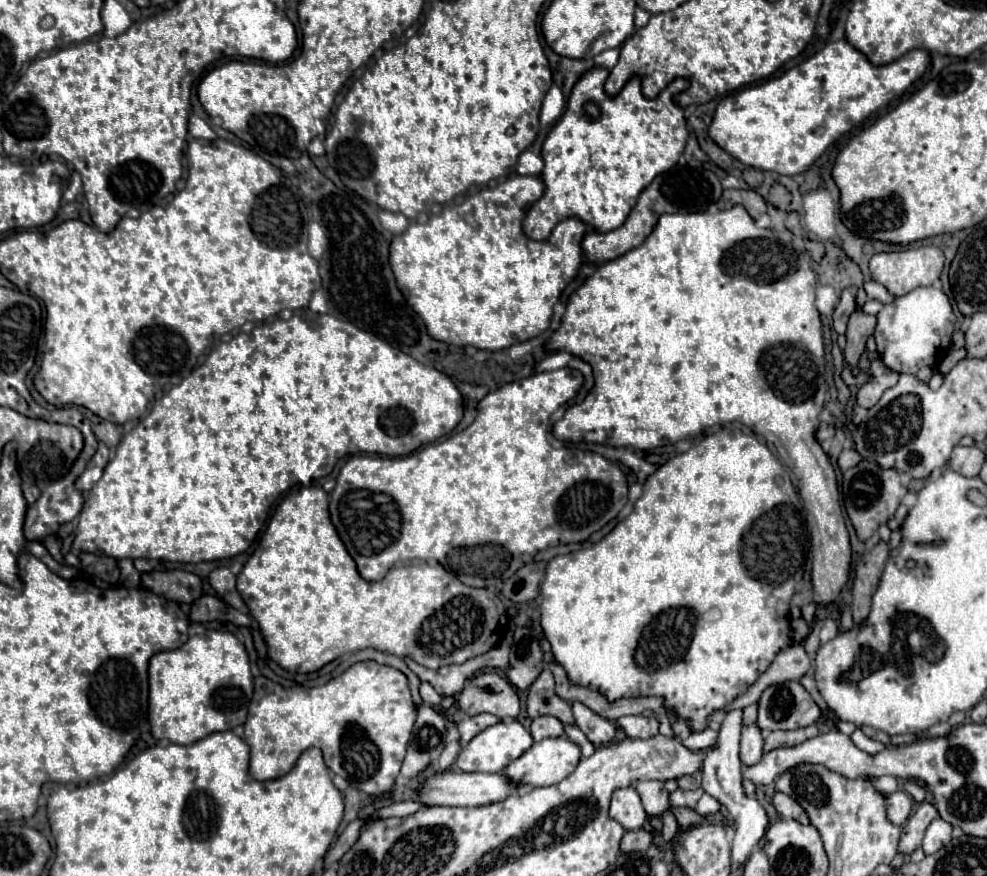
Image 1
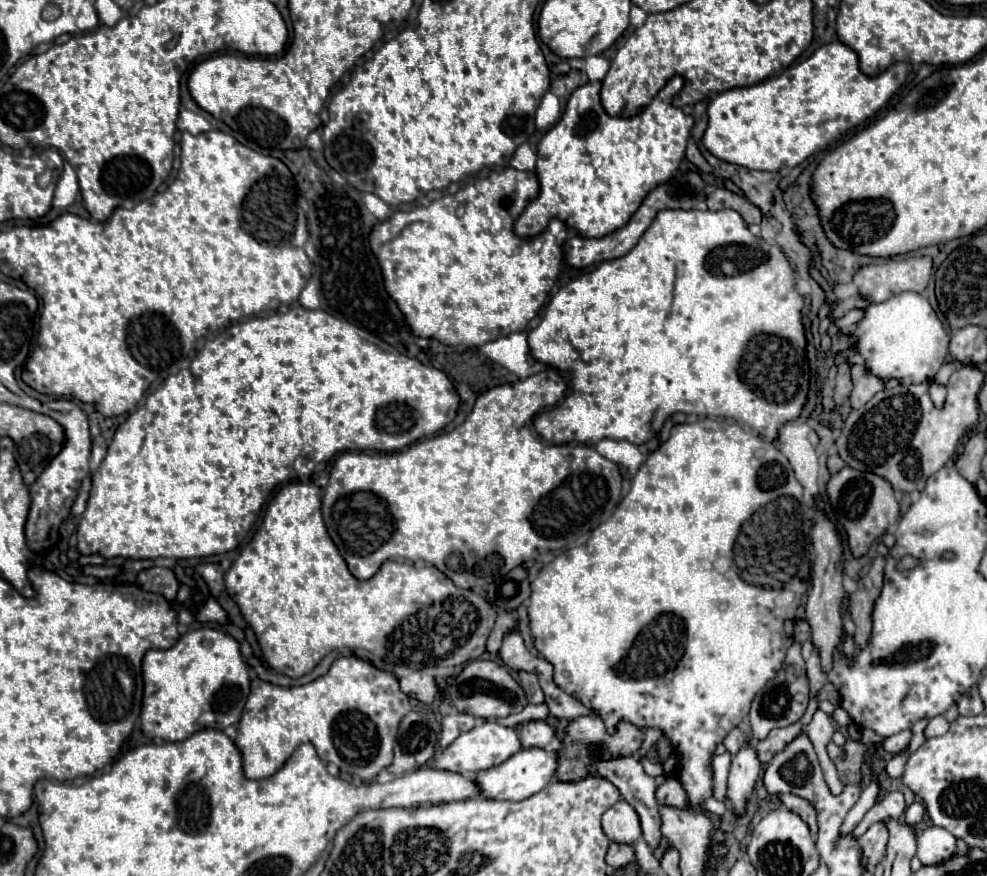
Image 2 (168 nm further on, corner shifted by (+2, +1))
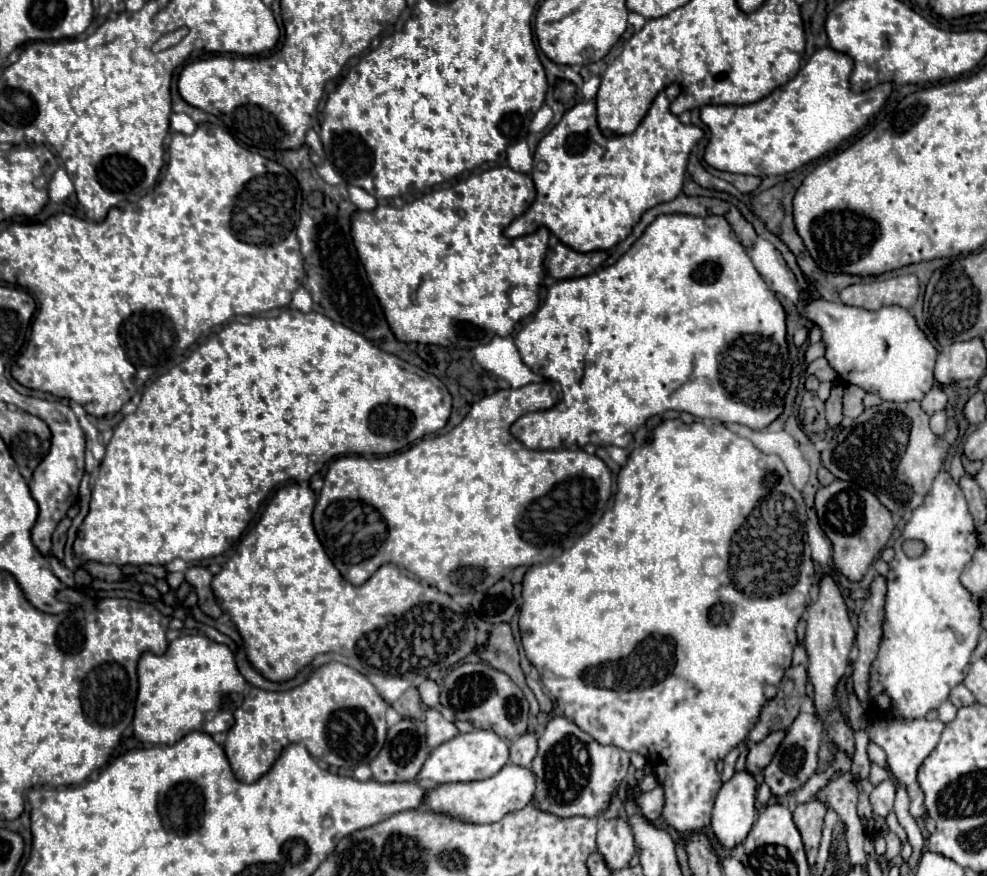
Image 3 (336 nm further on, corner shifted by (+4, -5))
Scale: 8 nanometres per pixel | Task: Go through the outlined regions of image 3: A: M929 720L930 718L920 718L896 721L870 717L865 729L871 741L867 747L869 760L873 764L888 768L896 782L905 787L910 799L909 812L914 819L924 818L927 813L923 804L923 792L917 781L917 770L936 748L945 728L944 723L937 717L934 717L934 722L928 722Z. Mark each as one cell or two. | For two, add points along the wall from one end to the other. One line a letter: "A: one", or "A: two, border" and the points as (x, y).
A: two, border (871, 743), (875, 743), (883, 751), (887, 767)

